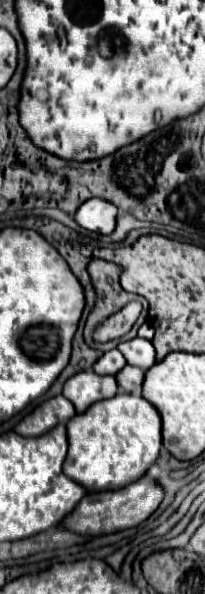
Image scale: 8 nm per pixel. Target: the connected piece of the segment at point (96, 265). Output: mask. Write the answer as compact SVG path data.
M94 258L88 264L88 274L90 274L92 286L96 290L96 306L88 314L88 320L86 320L86 326L84 326L84 336L86 336L86 342L92 348L110 350L110 348L114 348L118 344L118 340L116 342L108 342L108 346L106 344L94 344L92 342L92 330L96 328L98 322L108 318L112 312L120 310L128 302L126 300L126 292L122 290L120 282L118 282L120 272L122 272L120 266L110 264L106 260L96 260Z

